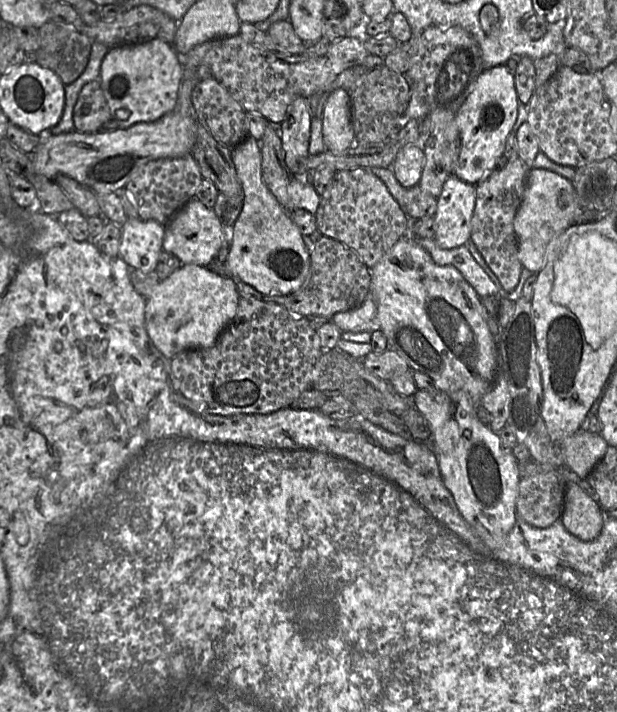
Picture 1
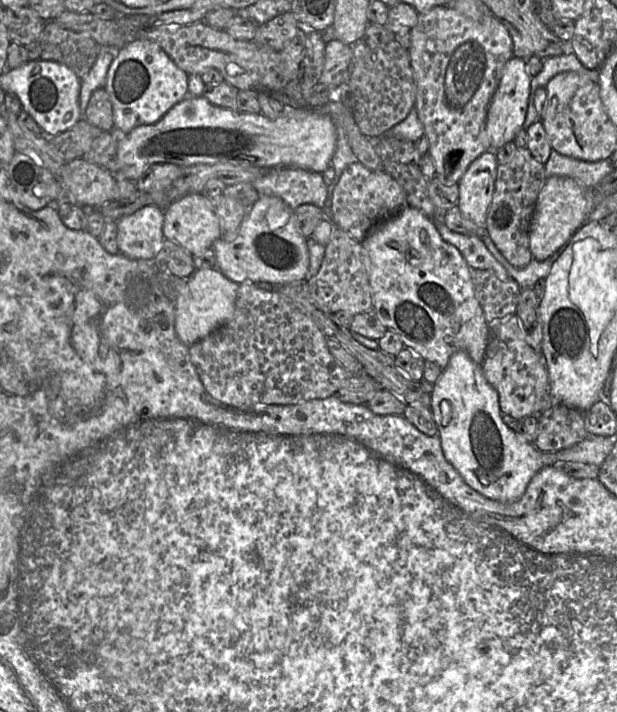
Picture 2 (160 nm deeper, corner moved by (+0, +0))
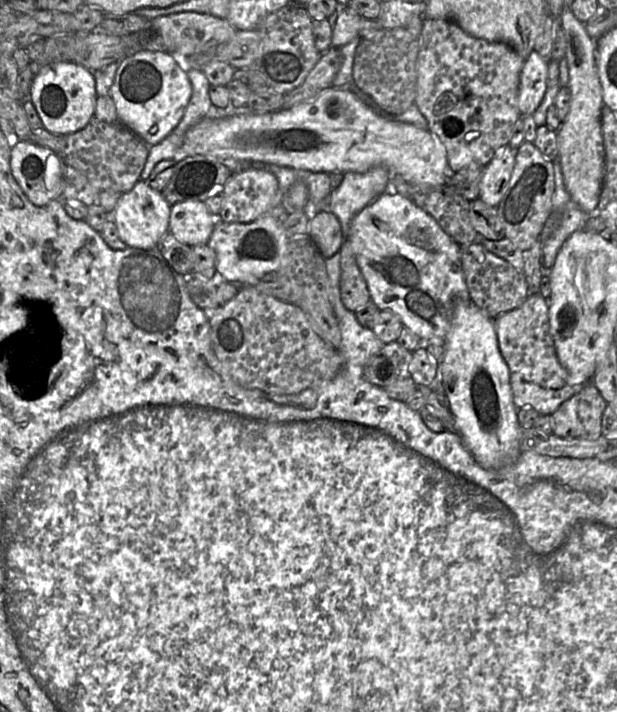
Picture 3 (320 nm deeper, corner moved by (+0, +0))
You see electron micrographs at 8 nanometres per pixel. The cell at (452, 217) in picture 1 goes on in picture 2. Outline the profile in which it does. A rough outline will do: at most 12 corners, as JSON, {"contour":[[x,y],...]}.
{"contour":[[496,151],[470,164],[457,183],[457,207],[485,227],[495,190]]}

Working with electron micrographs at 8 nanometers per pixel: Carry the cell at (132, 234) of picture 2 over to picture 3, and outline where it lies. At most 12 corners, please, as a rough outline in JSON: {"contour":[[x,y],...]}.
{"contour":[[139,180],[111,219],[127,247],[156,248],[171,205]]}

